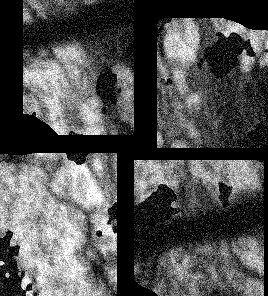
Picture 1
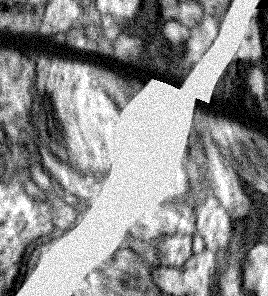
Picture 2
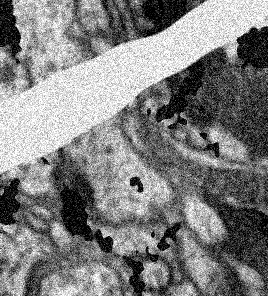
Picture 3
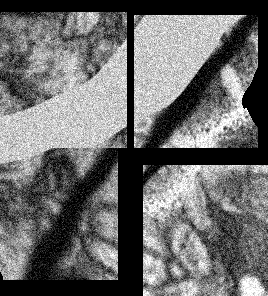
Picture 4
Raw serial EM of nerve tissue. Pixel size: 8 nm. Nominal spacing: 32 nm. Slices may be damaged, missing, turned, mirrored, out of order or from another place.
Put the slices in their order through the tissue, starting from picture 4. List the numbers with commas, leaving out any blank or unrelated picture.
4, 2, 1, 3

